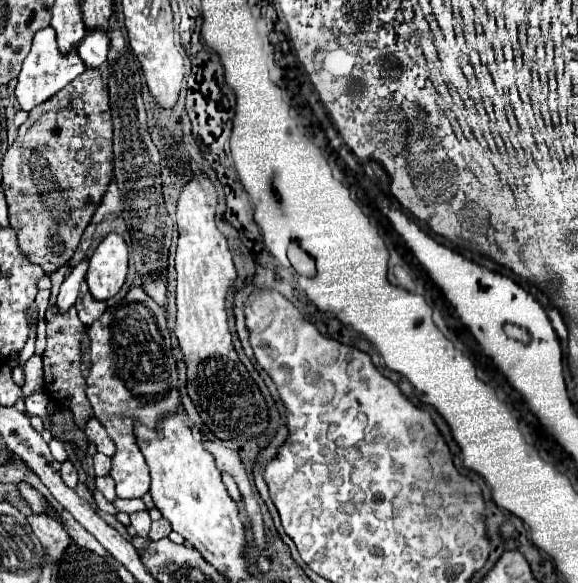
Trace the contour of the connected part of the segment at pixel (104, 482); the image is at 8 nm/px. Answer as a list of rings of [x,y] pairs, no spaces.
[[[101,476],[101,478],[95,478],[95,488],[103,492],[103,496],[113,502],[115,500],[115,484],[111,482],[111,476]]]

